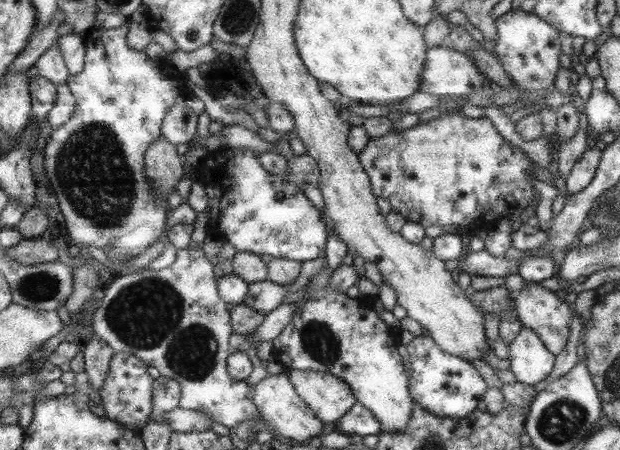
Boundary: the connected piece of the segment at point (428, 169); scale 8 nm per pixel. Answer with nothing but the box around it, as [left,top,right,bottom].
[356,114,538,229]

